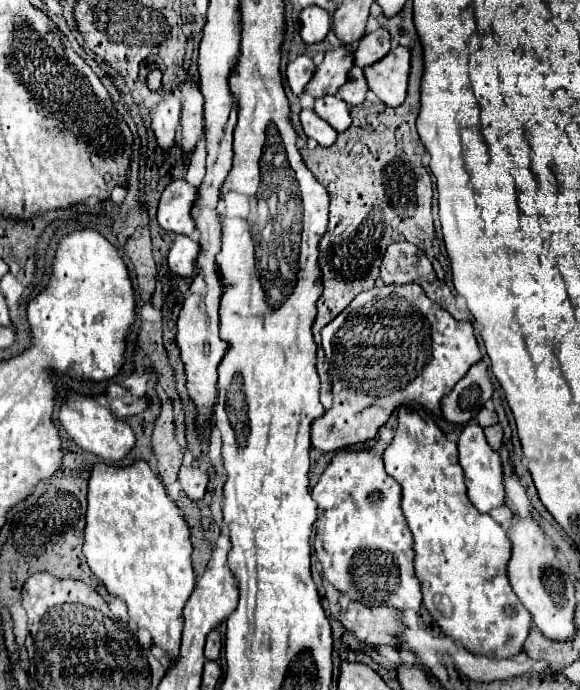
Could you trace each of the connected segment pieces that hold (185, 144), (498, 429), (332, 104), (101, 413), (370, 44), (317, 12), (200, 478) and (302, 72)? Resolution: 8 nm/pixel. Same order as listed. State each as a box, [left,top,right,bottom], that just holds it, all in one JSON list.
[[180,82,202,152],[484,424,504,450],[314,96,350,132],[60,392,136,464],[354,28,390,68],[300,6,330,44],[178,464,208,500],[286,56,316,96]]

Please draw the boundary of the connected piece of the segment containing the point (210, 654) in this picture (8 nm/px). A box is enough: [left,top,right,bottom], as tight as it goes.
[206,628,222,660]

